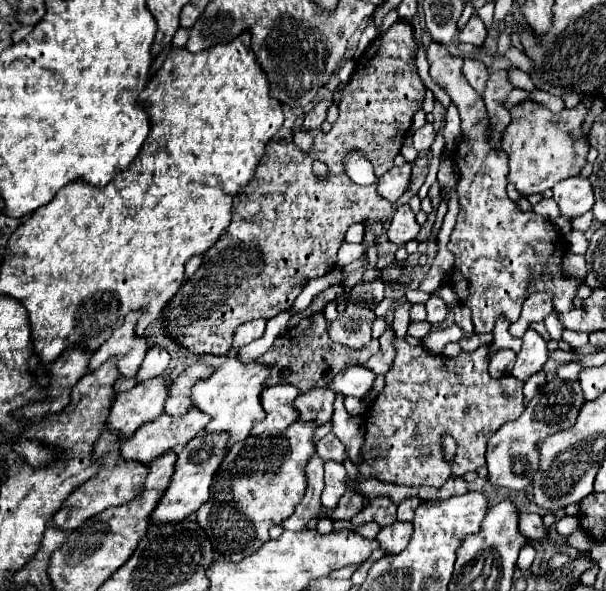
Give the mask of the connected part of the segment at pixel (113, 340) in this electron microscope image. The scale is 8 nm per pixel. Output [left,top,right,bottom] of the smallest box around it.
[91,311,149,377]

